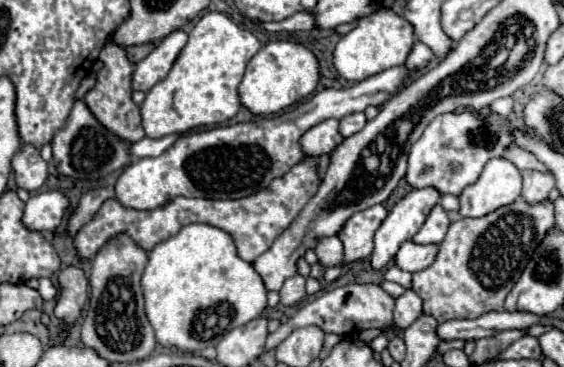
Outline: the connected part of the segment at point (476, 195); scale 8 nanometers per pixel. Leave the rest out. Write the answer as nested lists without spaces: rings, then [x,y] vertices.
[[[496,157],[490,159],[480,175],[480,179],[468,185],[460,195],[462,217],[484,217],[498,207],[514,203],[522,191],[522,175],[514,163]]]

